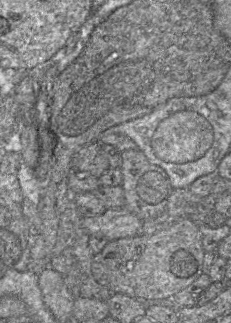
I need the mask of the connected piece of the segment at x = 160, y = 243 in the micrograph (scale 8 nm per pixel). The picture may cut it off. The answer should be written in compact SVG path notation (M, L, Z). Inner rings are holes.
M180 219L170 226L156 232L152 235L137 235L131 238L121 238L109 241L102 251L93 256L91 271L94 279L102 286L109 289L112 293L125 294L138 300L154 300L172 298L176 293L180 292L191 283L193 283L203 273L203 260L205 251L202 248L201 235L199 225L190 219Z

